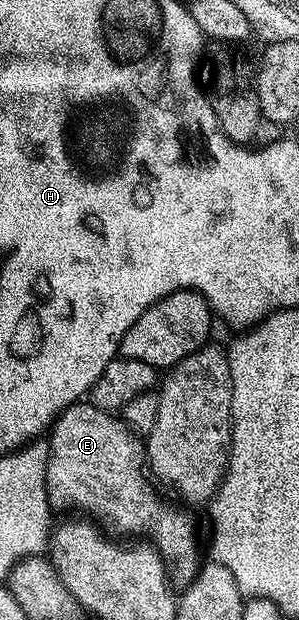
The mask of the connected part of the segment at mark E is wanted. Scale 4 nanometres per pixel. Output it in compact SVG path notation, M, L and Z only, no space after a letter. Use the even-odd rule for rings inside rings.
M80 400L55 419L55 424L49 431L47 505L55 512L84 510L85 513L92 514L87 516L112 535L144 534L147 537L144 539L150 540L155 549L162 554L170 585L175 588L186 588L194 582L201 565L199 546L195 543L195 530L191 527L191 518L185 511L174 510L171 506L155 510L155 490L151 487L150 481L152 482L152 479L145 465L144 443L140 435L124 424L122 417L92 406L90 401Z

